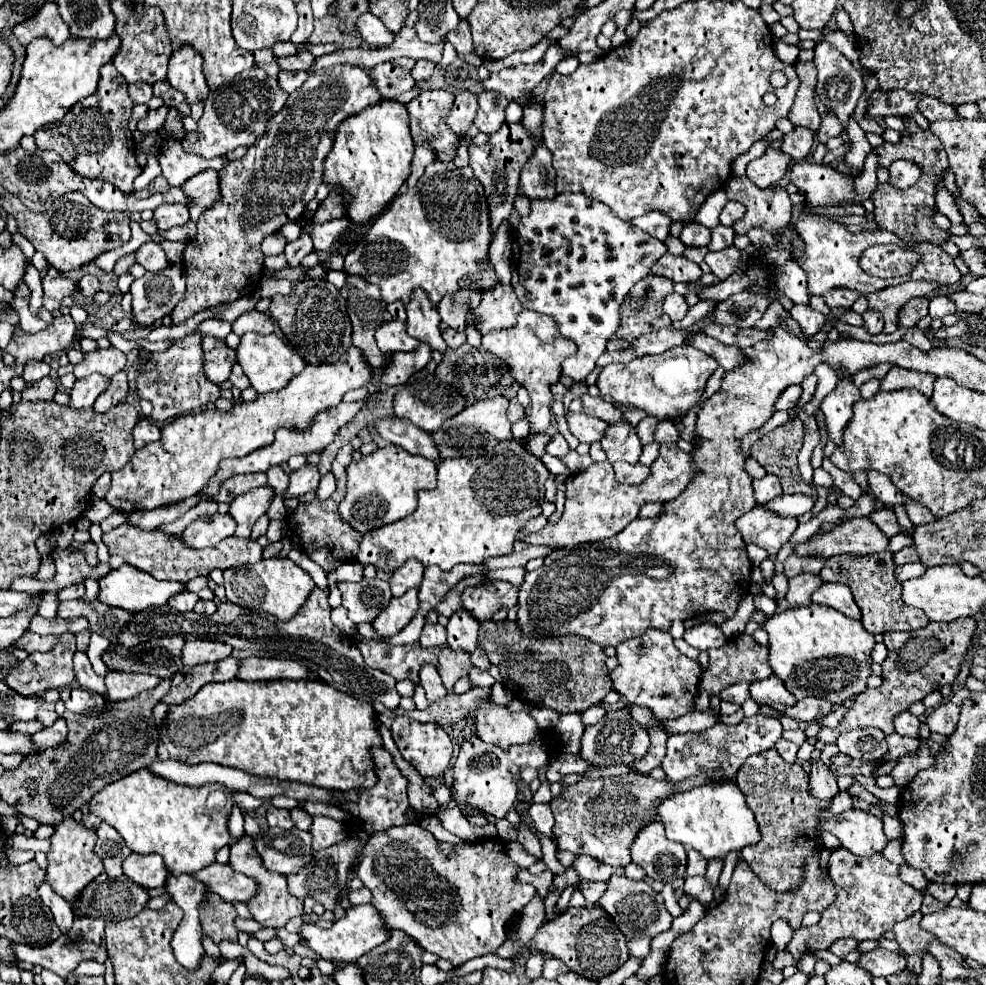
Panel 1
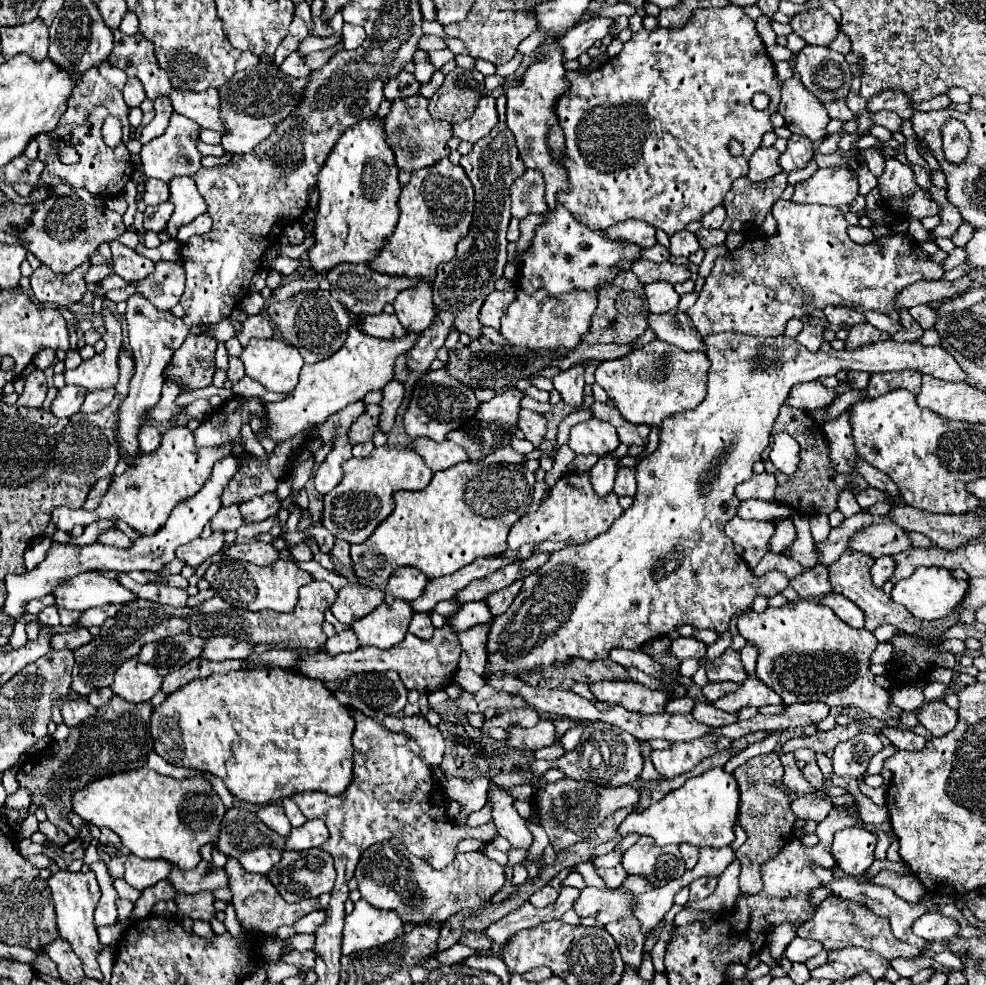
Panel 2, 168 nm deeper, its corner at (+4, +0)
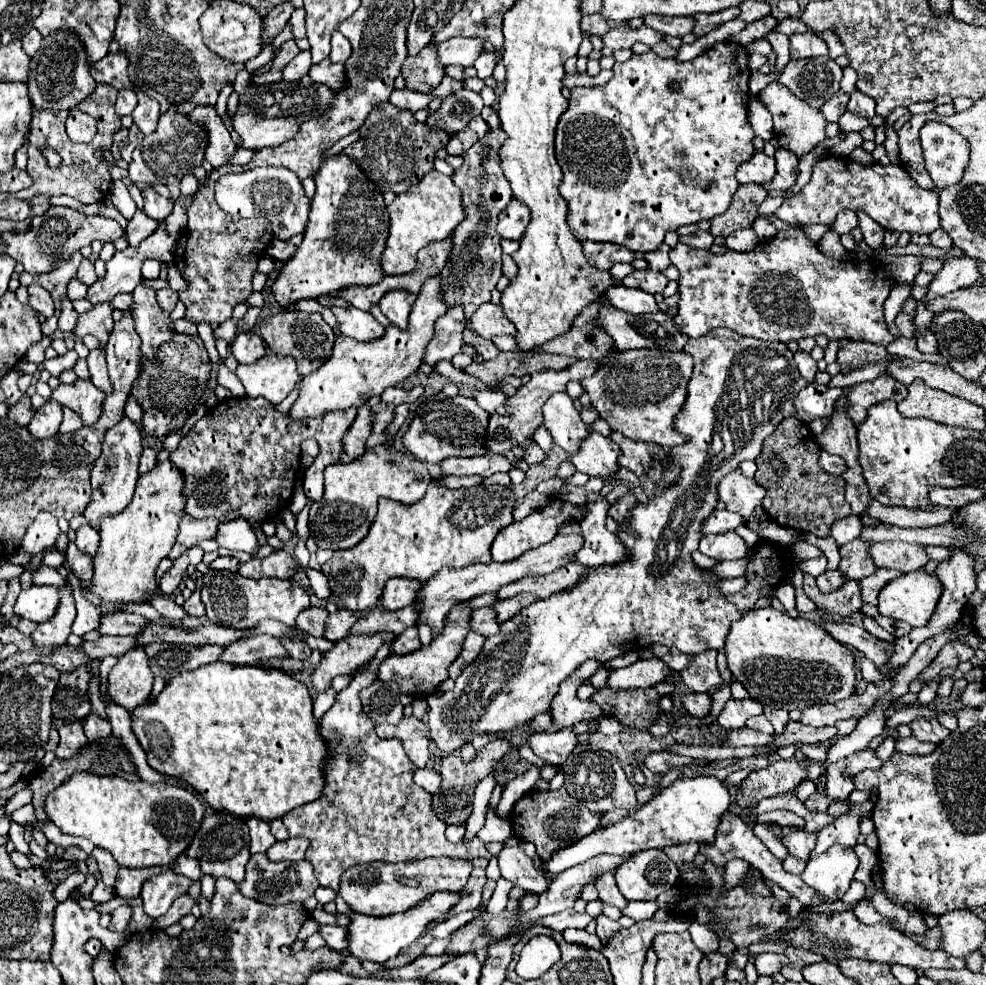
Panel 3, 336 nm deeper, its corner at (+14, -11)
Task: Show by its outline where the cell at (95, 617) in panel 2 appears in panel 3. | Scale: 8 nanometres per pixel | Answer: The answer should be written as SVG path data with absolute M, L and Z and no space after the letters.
M118 612L114 616L102 616L98 632L114 636L136 636L146 628L146 618L130 612Z

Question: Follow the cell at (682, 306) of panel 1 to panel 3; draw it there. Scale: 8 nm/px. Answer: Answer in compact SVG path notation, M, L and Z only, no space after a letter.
M622 284L612 286L604 292L604 298L610 306L624 310L628 314L646 314L646 312L656 312L658 304L652 294L640 292L638 288L626 288Z

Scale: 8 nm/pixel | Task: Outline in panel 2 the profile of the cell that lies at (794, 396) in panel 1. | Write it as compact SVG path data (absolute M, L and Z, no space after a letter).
M812 381L812 383L800 383L800 385L794 385L788 399L786 399L786 405L790 407L796 407L796 409L818 409L818 407L826 407L830 405L840 393L844 393L848 387L846 383L838 385L836 389L826 389L822 387L818 381Z

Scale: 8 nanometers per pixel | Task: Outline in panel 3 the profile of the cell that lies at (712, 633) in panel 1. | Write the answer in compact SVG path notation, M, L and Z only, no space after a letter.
M658 658L638 660L626 668L612 670L608 676L608 686L612 690L648 690L662 682L670 674L670 668Z

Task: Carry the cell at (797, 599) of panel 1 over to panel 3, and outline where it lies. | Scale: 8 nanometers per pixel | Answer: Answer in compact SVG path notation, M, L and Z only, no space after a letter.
M826 570L824 574L820 574L816 578L816 586L822 590L822 592L834 592L838 590L840 586L844 586L848 578L840 572L840 570Z

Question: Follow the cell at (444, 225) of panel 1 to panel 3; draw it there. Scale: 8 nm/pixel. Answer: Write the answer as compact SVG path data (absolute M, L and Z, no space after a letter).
M436 170L428 172L416 186L398 194L388 206L390 214L390 236L382 256L382 270L386 274L406 274L416 266L416 254L420 248L430 244L430 240L444 240L462 220L462 190L454 186L450 176Z

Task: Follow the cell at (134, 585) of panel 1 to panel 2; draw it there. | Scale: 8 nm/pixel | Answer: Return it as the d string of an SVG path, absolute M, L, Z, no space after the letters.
M100 571L80 573L72 581L64 581L56 589L56 607L86 611L102 605L128 605L136 601L136 595L122 587L116 579L106 579Z

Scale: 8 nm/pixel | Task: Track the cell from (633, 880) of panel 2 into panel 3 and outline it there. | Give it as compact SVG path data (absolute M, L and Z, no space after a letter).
M630 902L626 906L624 914L630 916L634 922L640 922L640 920L652 918L656 910L658 910L658 904L656 902Z

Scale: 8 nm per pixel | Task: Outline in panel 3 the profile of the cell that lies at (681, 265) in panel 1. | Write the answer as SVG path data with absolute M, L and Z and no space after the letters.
M634 270L630 276L626 276L622 280L622 284L628 286L628 288L640 288L640 290L644 290L648 294L660 294L666 288L668 280L666 280L666 276L662 272Z

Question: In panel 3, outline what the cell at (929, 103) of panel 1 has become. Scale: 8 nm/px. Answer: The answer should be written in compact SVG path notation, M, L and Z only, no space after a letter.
M854 90L850 94L850 102L848 102L848 110L850 112L858 112L862 114L864 118L872 118L876 112L874 112L874 100L870 96L864 96L862 92Z

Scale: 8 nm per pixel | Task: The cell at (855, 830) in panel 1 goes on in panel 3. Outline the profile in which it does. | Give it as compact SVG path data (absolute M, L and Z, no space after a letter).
M834 846L828 852L812 858L800 878L814 888L826 902L840 900L858 868L858 856L852 848Z

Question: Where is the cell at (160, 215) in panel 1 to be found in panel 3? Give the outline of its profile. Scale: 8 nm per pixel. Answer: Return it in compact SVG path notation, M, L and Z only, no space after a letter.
M136 210L134 218L128 222L126 226L126 238L130 246L138 246L142 240L146 240L150 234L154 234L154 230L160 226L158 220L146 216L142 210Z

